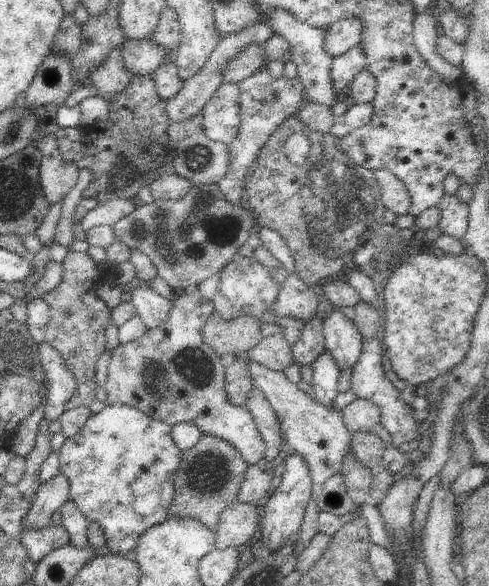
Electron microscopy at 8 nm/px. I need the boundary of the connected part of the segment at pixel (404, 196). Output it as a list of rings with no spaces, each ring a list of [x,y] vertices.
[[[385,169],[374,171],[374,179],[380,186],[381,200],[385,208],[392,210],[396,216],[409,214],[411,197],[404,182]]]

